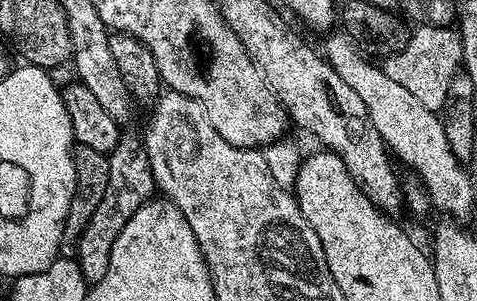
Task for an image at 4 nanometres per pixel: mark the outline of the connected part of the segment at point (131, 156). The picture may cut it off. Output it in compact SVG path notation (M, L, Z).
M129 136L122 137L111 153L108 154L109 171L107 172L107 192L103 192L103 200L99 200L99 208L95 208L91 220L87 220L87 228L79 236L75 247L75 261L83 272L86 283L92 284L103 280L107 273L107 264L111 264L111 248L123 232L123 224L135 216L135 212L155 194L155 183L149 157L144 145Z

